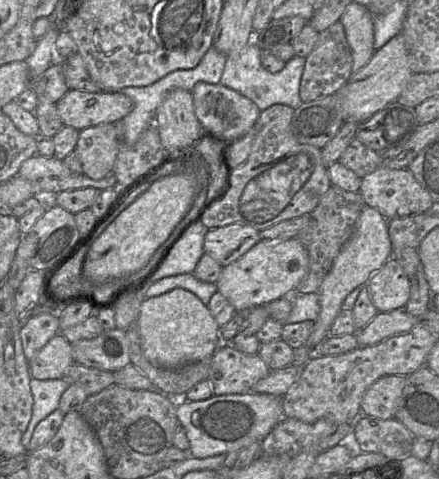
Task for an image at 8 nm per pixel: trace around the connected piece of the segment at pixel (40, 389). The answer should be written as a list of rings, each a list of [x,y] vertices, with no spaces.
[[[31,377],[30,389],[33,396],[32,416],[21,438],[21,442],[27,451],[36,426],[41,420],[59,408],[61,396],[69,385],[70,382],[67,379],[38,380]]]

